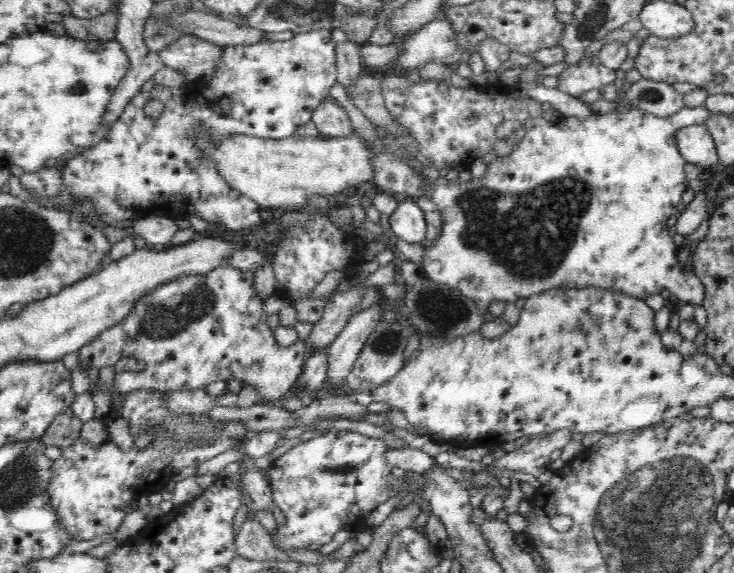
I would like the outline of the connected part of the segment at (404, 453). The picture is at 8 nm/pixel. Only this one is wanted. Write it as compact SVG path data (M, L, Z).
M413 447L406 448L386 448L384 461L388 469L402 468L405 471L412 471L422 475L430 469L437 459L426 454L425 450L416 450Z

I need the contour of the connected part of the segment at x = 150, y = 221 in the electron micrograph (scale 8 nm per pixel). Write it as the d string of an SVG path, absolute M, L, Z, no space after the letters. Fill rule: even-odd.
M162 215L136 219L132 229L134 234L146 240L149 246L155 244L169 246L170 240L179 230L175 219L166 218Z

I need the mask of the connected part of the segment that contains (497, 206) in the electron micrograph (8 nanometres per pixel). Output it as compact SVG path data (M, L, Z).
M334 84L327 99L343 108L355 133L369 150L371 182L377 184L379 191L399 199L429 196L439 205L444 230L432 248L425 248L421 243L424 248L421 263L424 277L460 289L462 294L478 303L484 313L484 322L494 320L495 316L487 309L492 302L512 303L546 289L584 288L589 285L612 287L638 297L660 294L666 289L680 302L702 305L706 287L700 277L684 273L677 262L678 246L668 232L667 220L676 211L689 187L684 173L687 162L678 149L677 132L682 128L708 124L712 113L701 105L684 107L672 116L659 117L634 105L624 106L622 91L619 86L615 100L619 105L612 112L600 116L584 120L564 116L556 122L542 116L523 121L521 137L508 156L492 160L482 178L472 177L464 182L457 179L451 183L445 177L423 182L410 165L386 147L386 139L376 131L374 123L358 108L342 85Z

